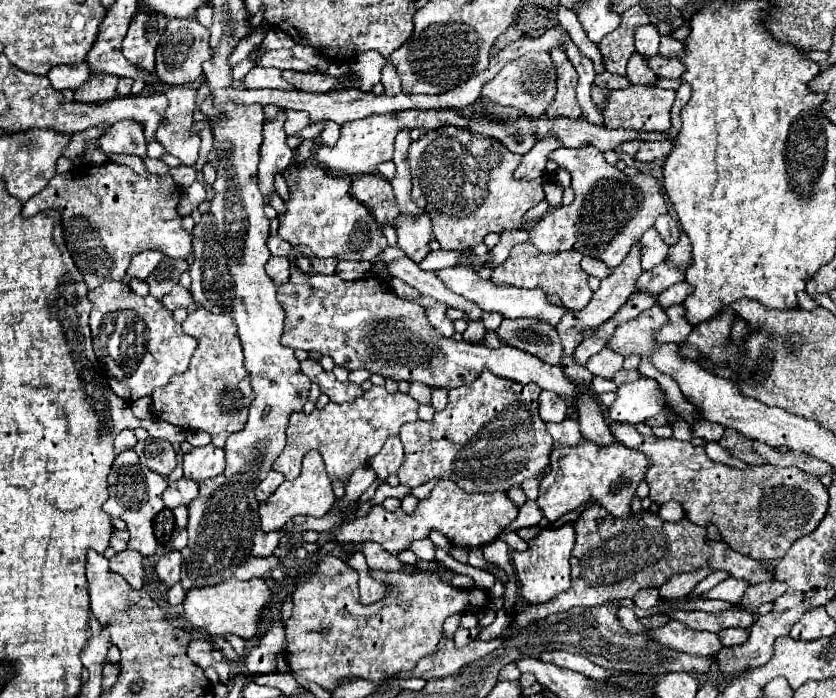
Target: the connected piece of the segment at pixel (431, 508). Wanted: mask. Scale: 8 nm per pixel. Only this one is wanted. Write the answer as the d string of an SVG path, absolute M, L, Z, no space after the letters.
M441 479L433 487L431 495L423 501L419 501L417 509L413 513L405 513L401 507L397 511L387 511L383 505L375 505L371 513L363 519L355 519L349 523L341 523L337 531L337 543L345 545L345 553L353 555L361 551L361 543L373 541L379 543L387 553L399 555L401 551L409 549L415 539L425 539L429 537L431 531L443 533L451 545L463 547L463 549L473 549L473 547L483 547L499 537L503 529L513 523L517 517L519 507L507 497L507 493L465 493L459 489L453 481Z

